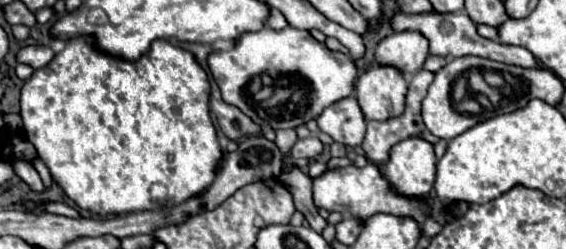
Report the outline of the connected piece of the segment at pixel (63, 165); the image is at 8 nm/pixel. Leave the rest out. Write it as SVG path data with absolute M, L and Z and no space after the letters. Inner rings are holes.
M79 35L79 37L69 39L65 49L61 53L57 53L49 65L45 65L43 69L37 69L31 75L31 79L25 81L25 85L21 89L21 119L23 119L25 137L35 145L41 161L49 167L57 185L61 185L61 189L67 193L67 197L71 201L75 201L81 209L89 209L89 211L99 213L99 215L147 211L147 209L181 205L189 197L193 197L199 191L203 191L205 187L209 187L217 177L217 167L221 165L219 163L221 161L221 147L219 147L215 127L213 127L211 115L209 115L209 79L207 79L207 73L203 71L203 67L199 65L199 61L195 59L195 55L191 51L185 51L181 47L171 45L167 39L153 41L151 49L137 61L127 61L123 57L103 53L91 35ZM155 183L161 183L167 189L167 197L163 201L157 201L151 197L149 189Z

